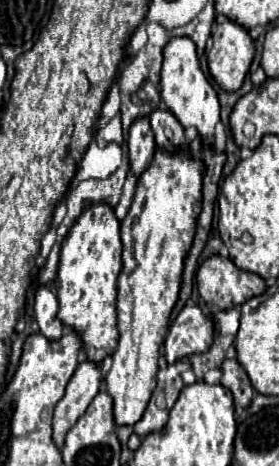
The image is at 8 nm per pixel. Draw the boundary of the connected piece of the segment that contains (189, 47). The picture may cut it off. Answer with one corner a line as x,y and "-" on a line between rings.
175,36
163,48
163,70
161,70
161,84
163,84
163,102
175,114
183,128
195,126
199,134
205,138
207,144
213,144
215,124
219,122
219,98
211,82
201,70
197,46
187,36

